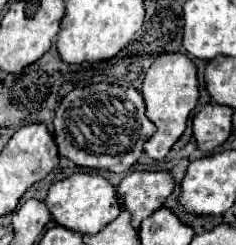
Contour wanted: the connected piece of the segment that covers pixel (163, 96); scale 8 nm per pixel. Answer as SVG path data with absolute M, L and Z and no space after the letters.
M161 54L157 56L157 60L153 62L153 66L149 68L145 80L143 80L143 88L141 94L145 98L145 106L147 106L147 118L157 126L157 132L145 142L145 152L155 158L161 160L165 158L165 154L171 150L171 146L179 140L179 136L185 130L185 122L189 118L189 112L197 106L199 102L199 80L197 80L197 66L191 62L191 58L187 58L185 54Z

